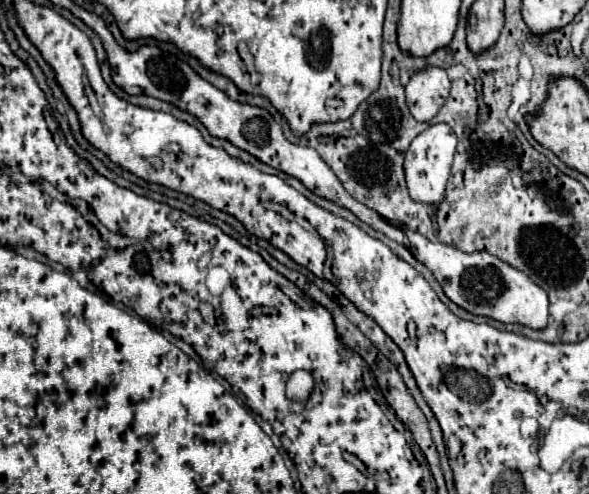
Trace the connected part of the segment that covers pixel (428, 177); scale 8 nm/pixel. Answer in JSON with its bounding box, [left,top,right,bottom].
[404,124,456,203]

